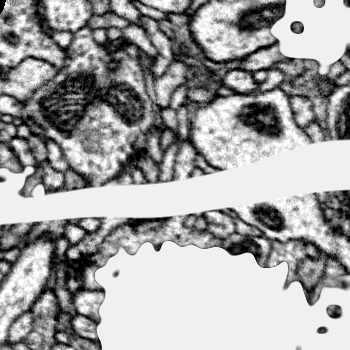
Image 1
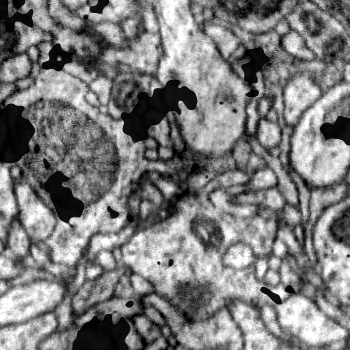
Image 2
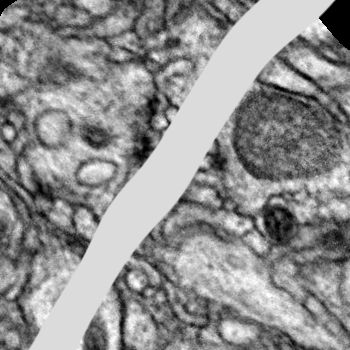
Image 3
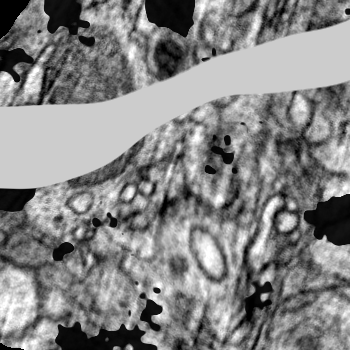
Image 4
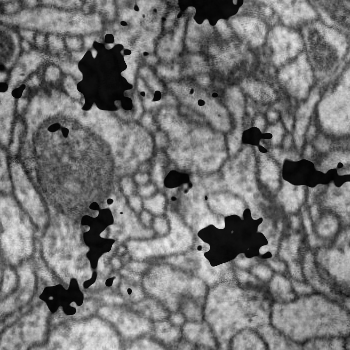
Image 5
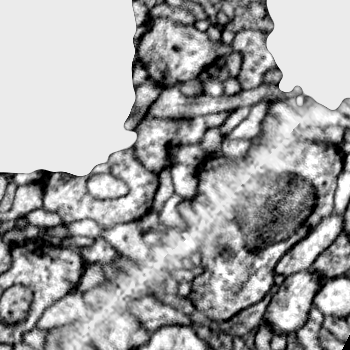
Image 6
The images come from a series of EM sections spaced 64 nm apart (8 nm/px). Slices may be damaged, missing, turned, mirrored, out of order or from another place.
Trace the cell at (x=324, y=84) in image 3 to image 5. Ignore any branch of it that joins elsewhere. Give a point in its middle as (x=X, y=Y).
(x=14, y=241)

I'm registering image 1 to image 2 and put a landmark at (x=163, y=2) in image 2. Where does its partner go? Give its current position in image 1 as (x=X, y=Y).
(x=340, y=252)

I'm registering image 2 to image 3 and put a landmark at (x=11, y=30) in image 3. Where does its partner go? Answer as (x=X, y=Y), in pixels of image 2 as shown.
(x=205, y=349)

